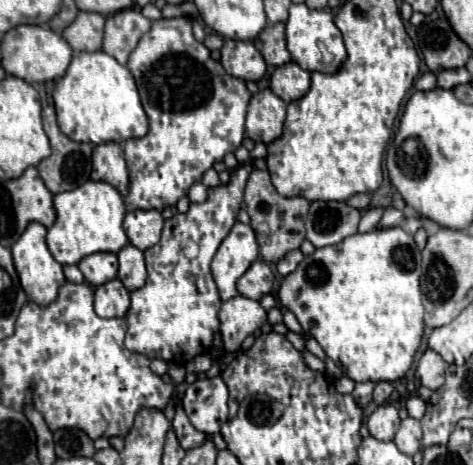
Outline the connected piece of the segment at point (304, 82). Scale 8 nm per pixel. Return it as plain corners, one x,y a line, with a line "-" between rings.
296,62
278,66
270,78
270,90
282,98
286,104
302,98
310,86
310,72
302,70

